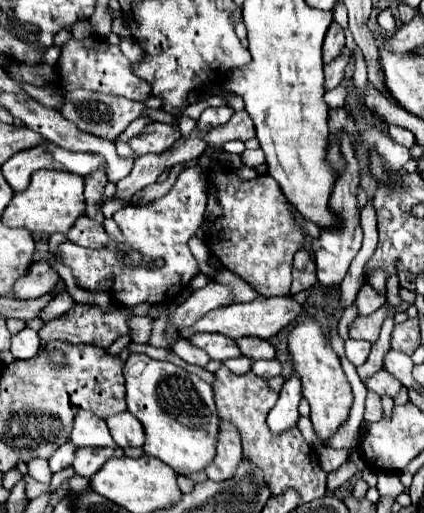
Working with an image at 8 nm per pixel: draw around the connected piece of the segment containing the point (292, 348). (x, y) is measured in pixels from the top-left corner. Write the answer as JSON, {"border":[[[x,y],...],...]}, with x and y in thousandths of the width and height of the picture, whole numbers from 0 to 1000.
{"border":[[[724,622],[705,630],[682,649],[677,669],[682,669],[682,692],[691,704],[691,719],[700,723],[715,747],[715,774],[733,789],[733,825],[743,832],[743,844],[752,848],[757,860],[771,860],[823,809],[823,797],[833,786],[828,750],[804,719],[804,704],[795,688],[781,680],[776,661],[762,649],[762,637],[748,630],[748,622]]]}

